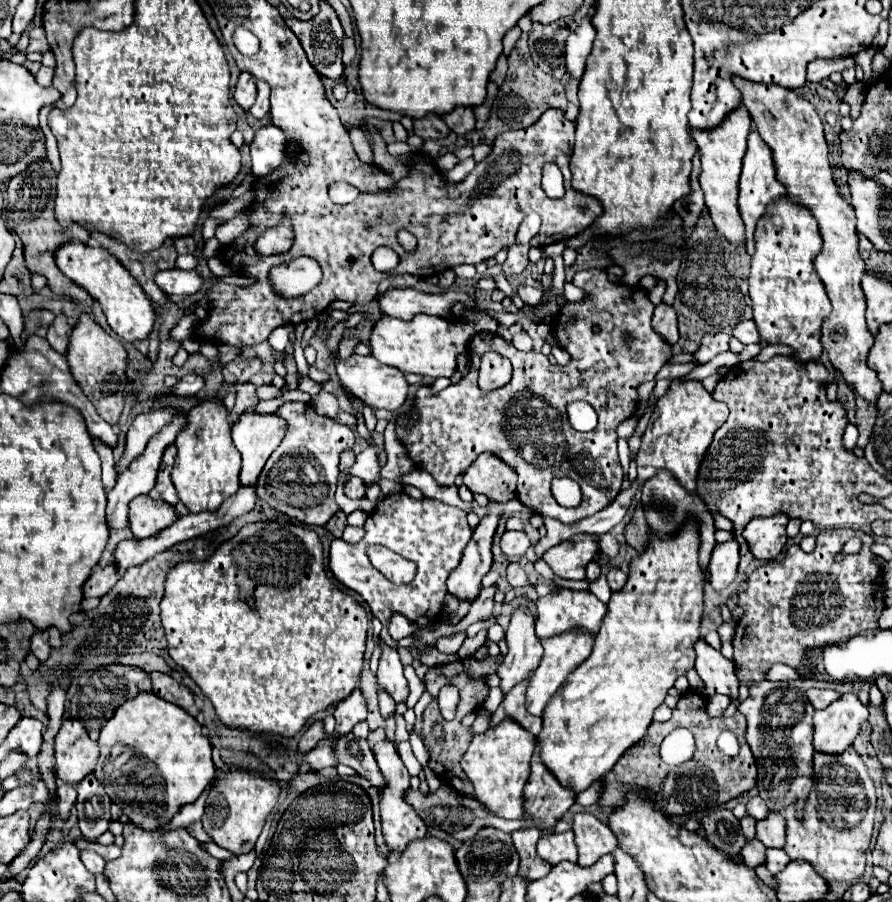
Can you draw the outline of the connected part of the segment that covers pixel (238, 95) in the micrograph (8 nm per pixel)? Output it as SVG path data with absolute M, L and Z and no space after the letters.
M242 72L240 78L238 78L238 84L236 84L236 92L234 92L234 98L236 102L248 110L250 106L254 106L256 102L256 80L254 76L250 76L250 72Z

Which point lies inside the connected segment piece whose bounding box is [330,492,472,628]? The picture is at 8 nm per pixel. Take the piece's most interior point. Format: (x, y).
(432, 534)

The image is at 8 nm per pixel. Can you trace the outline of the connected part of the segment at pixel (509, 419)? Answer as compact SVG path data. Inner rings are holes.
M598 268L576 272L572 284L582 288L586 292L586 298L580 302L566 302L554 324L556 346L562 346L572 356L568 366L558 366L558 364L552 366L548 358L540 352L520 352L512 346L512 342L504 340L498 334L478 332L470 342L468 374L458 384L452 384L438 394L432 392L430 384L418 386L410 406L410 410L418 414L418 420L412 422L406 412L398 416L396 436L402 442L408 458L414 462L414 466L426 470L440 486L452 486L456 476L466 472L468 464L472 464L476 456L484 452L492 452L500 460L510 464L510 468L516 470L518 500L526 508L536 508L538 514L548 514L564 524L572 524L586 516L592 516L602 508L606 508L610 502L614 502L614 498L618 496L624 472L616 452L616 440L618 440L616 424L620 424L622 420L630 418L636 412L636 404L638 404L636 388L642 382L654 380L656 372L672 356L672 350L670 350L670 344L666 344L666 340L662 340L662 336L658 336L658 332L654 332L652 328L654 304L646 296L648 292L644 288L610 282L608 274ZM592 324L600 326L600 332L596 336L592 336ZM624 332L630 332L634 336L634 342L630 346L622 346ZM490 350L506 356L514 366L514 374L506 386L496 388L494 392L482 392L478 386L478 366L480 366L482 354ZM574 400L586 400L596 410L598 426L592 432L582 434L568 424L566 406ZM562 476L576 480L582 488L582 502L576 508L564 508L552 496L550 484L554 478L562 478Z

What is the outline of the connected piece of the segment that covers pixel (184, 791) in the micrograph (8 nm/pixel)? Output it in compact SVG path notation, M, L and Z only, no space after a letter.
M138 692L134 700L126 700L126 704L118 706L118 712L106 722L98 738L100 754L110 754L114 744L122 744L140 756L156 764L162 774L166 798L164 798L164 814L160 822L170 820L182 804L194 802L202 790L214 780L214 762L212 762L212 746L210 740L202 734L202 726L188 712L170 704L152 692Z

